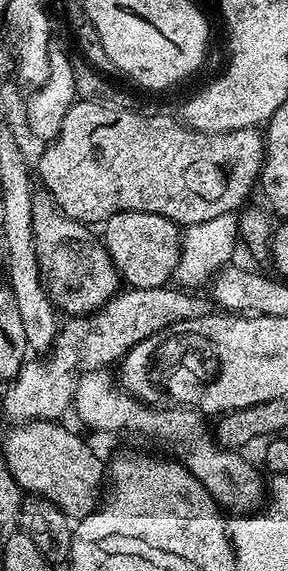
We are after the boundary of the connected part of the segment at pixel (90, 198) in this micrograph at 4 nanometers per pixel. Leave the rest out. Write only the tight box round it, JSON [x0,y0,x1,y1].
[38,100,266,228]

